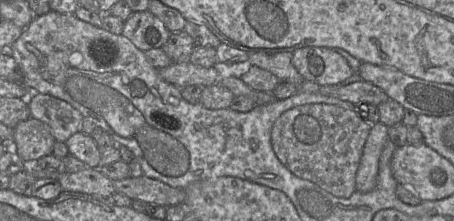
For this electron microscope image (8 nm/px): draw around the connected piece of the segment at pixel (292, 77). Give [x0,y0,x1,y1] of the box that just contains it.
[248,52,306,86]

